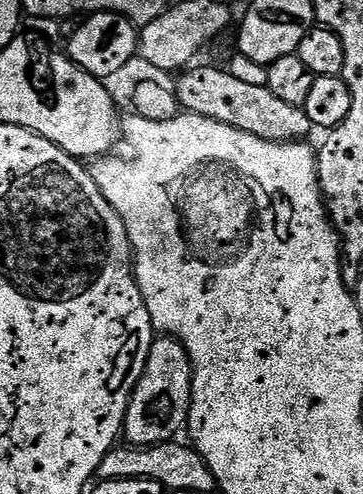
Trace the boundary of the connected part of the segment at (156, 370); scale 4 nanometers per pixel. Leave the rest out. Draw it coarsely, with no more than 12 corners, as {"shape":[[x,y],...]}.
{"shape":[[156,337],[127,405],[132,446],[172,441],[187,425],[191,361]]}

